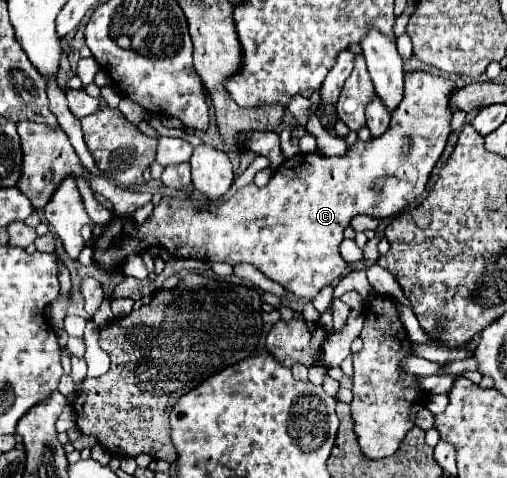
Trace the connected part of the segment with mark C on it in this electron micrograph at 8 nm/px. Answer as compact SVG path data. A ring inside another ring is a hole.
M413 70L405 74L403 100L391 112L391 124L385 134L379 138L369 138L367 142L357 140L349 146L345 156L319 156L319 154L297 154L285 160L271 176L269 184L259 188L247 184L237 190L225 204L213 208L195 210L189 198L177 200L163 196L159 206L155 206L151 218L143 226L131 222L131 218L115 218L109 222L101 238L95 242L95 264L111 272L123 264L129 254L139 254L151 246L163 246L171 256L179 258L197 258L207 262L251 262L267 278L281 284L287 292L297 298L313 300L321 288L333 284L341 278L345 270L345 260L341 258L339 244L343 242L343 230L349 226L351 218L357 214L375 216L379 220L397 216L405 206L419 198L427 186L429 174L441 158L447 140L451 136L451 108L449 100L455 92L455 84L443 76L433 76L425 70Z

